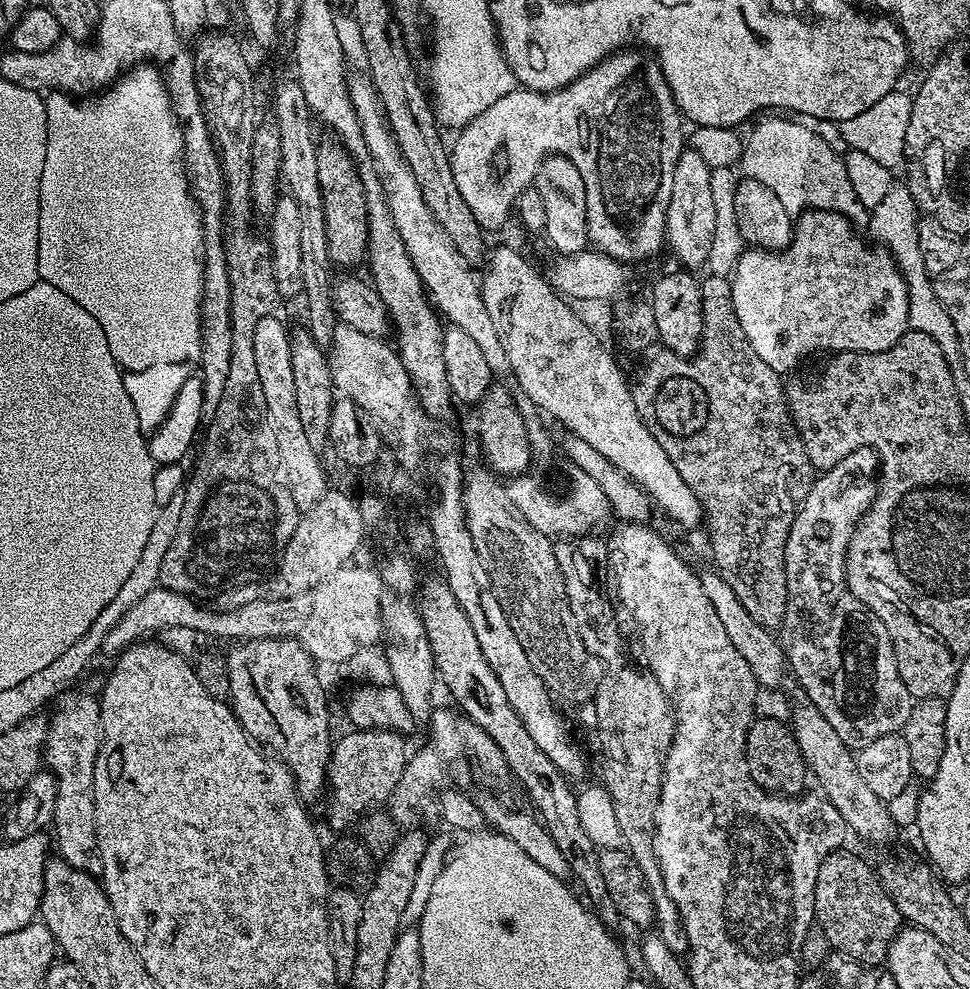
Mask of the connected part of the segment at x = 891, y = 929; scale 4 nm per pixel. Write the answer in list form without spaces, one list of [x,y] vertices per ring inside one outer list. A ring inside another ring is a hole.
[[[836,849],[822,860],[815,879],[813,919],[822,926],[837,955],[874,968],[887,959],[889,944],[900,931],[903,920],[877,871],[846,849]]]

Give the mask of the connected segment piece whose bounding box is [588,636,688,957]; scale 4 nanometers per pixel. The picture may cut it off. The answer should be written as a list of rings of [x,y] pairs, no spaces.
[[[588,640],[593,652],[604,656],[604,676],[594,697],[596,704],[596,740],[600,743],[602,785],[613,799],[614,815],[623,847],[638,864],[644,884],[653,898],[656,911],[654,932],[666,942],[673,954],[683,957],[688,939],[678,908],[666,894],[662,870],[654,854],[654,814],[658,810],[660,787],[664,777],[664,759],[676,733],[676,713],[669,693],[647,671],[635,668],[624,657],[626,640]]]

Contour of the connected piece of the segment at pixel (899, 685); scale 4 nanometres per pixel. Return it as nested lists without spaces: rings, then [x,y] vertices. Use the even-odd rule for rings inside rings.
[[[859,448],[846,454],[846,458],[839,460],[834,467],[821,471],[813,479],[808,497],[796,510],[790,534],[786,538],[784,555],[788,595],[784,624],[788,626],[781,627],[778,632],[784,659],[790,662],[791,675],[792,672],[796,675],[798,683],[816,684],[816,692],[806,696],[807,703],[813,704],[820,711],[822,718],[834,726],[838,738],[842,738],[844,745],[853,750],[870,746],[870,742],[878,742],[878,738],[897,735],[903,729],[906,718],[910,718],[914,703],[910,690],[906,690],[906,682],[902,682],[898,674],[898,662],[886,626],[866,605],[854,598],[844,573],[852,530],[874,502],[878,487],[876,475],[879,471],[880,456],[873,448]],[[815,644],[820,644],[820,661],[817,664],[807,664],[802,657],[796,656],[796,652],[804,652]]]

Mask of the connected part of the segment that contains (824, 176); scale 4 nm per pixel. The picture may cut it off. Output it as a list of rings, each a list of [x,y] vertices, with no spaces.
[[[788,119],[766,120],[747,136],[738,165],[741,173],[774,191],[791,216],[798,216],[804,211],[836,212],[855,225],[865,225],[869,213],[854,193],[843,157],[812,129],[802,126],[795,119]]]

